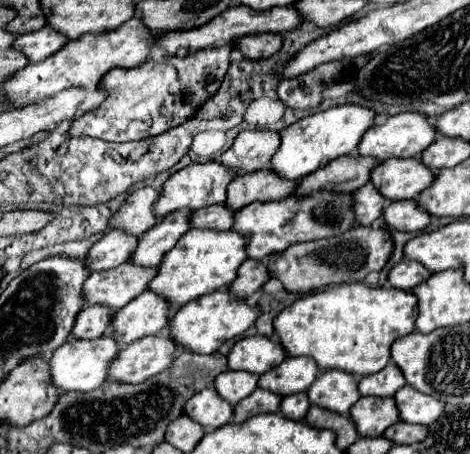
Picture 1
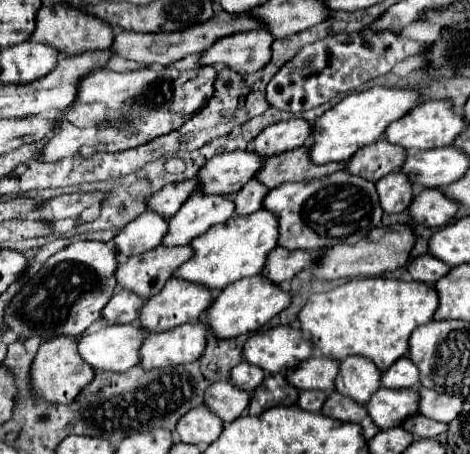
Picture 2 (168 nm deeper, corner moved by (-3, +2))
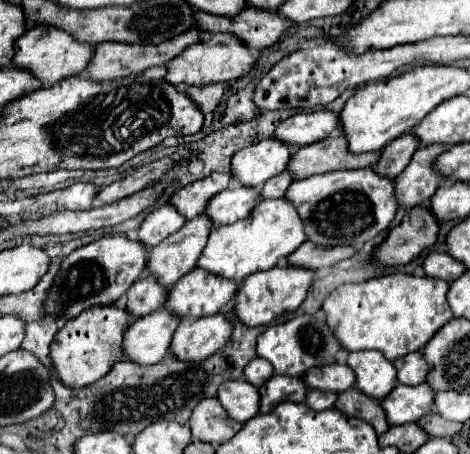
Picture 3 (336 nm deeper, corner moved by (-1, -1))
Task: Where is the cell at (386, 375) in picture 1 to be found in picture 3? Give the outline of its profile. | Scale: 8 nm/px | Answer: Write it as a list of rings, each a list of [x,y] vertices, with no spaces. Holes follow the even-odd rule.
[[[411,352],[407,356],[401,356],[397,362],[393,362],[397,370],[397,382],[407,384],[407,386],[417,386],[425,380],[429,366],[423,360],[421,352]]]

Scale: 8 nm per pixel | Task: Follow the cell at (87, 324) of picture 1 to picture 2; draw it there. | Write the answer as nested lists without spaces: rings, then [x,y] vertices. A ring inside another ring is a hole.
[[[117,289],[107,307],[103,309],[103,317],[111,323],[135,323],[139,321],[139,309],[143,307],[143,301],[147,299],[127,289]]]

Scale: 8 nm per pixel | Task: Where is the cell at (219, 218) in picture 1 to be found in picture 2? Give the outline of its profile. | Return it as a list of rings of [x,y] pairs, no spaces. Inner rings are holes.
[[[251,179],[237,195],[235,195],[235,205],[239,215],[249,215],[255,213],[263,207],[263,197],[269,193],[269,189],[261,183]]]

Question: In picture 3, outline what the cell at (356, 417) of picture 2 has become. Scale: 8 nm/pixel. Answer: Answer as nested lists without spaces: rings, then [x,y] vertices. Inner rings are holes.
[[[349,388],[345,392],[339,392],[335,408],[339,412],[343,412],[345,416],[359,418],[359,420],[371,424],[377,434],[383,434],[389,430],[389,424],[385,420],[381,404],[369,396],[365,398],[365,394],[359,392],[357,388]]]

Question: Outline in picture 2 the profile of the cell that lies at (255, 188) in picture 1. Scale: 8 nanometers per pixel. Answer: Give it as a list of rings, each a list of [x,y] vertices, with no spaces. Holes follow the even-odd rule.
[[[299,147],[287,153],[273,155],[265,161],[265,167],[255,175],[263,185],[275,189],[289,181],[309,181],[317,177],[331,175],[339,169],[345,169],[345,163],[331,163],[331,165],[315,165],[311,155],[307,153],[309,147]]]

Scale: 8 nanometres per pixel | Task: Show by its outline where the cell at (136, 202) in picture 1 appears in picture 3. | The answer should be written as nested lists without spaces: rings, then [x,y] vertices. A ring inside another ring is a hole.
[[[213,172],[207,178],[195,180],[181,190],[173,192],[169,198],[169,204],[183,216],[183,218],[195,218],[201,214],[201,208],[205,208],[207,200],[213,198],[217,192],[225,190],[229,186],[231,176],[229,174],[219,174]]]

